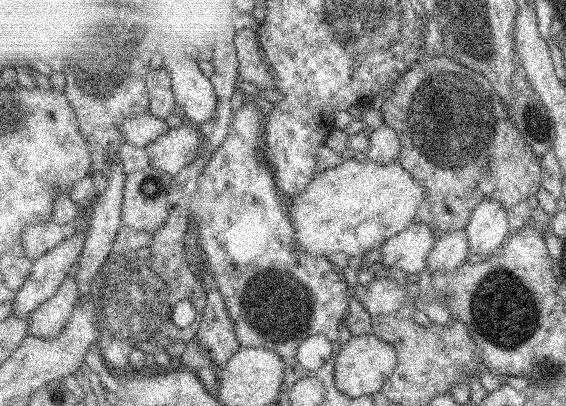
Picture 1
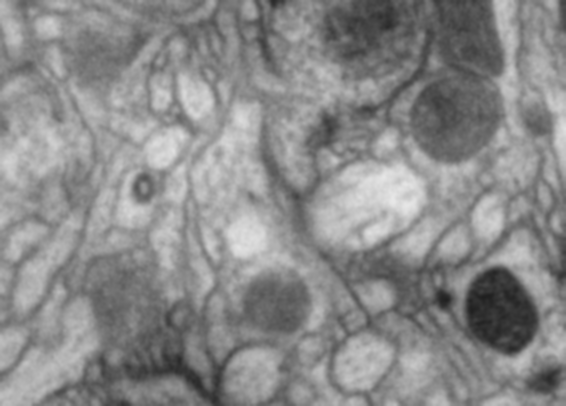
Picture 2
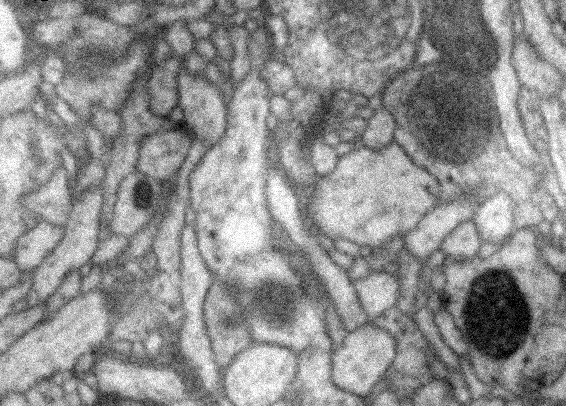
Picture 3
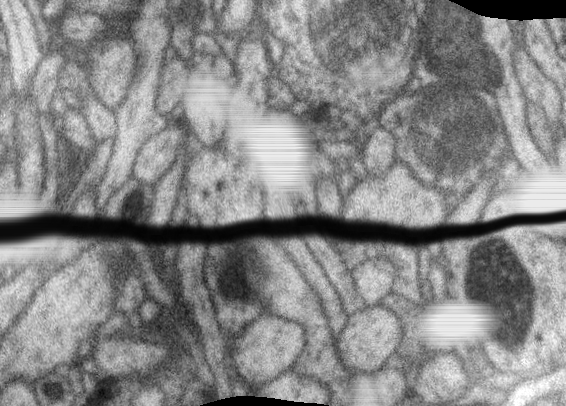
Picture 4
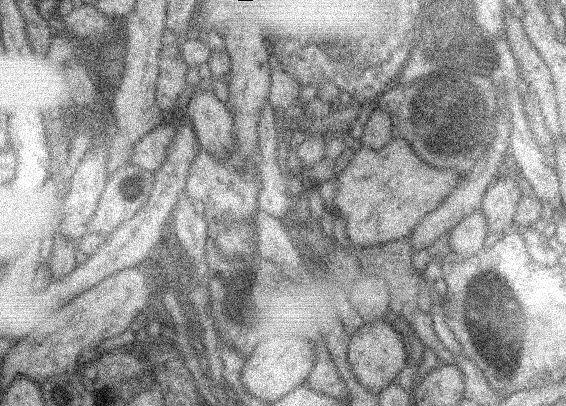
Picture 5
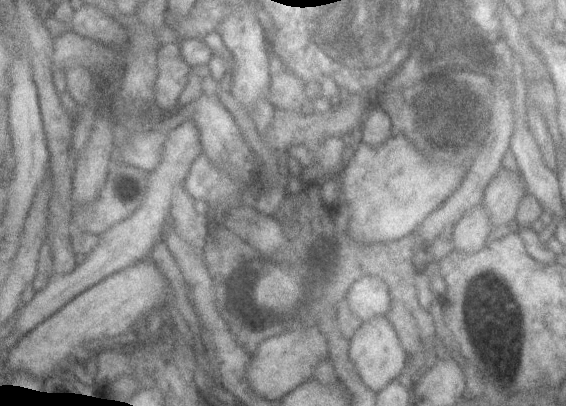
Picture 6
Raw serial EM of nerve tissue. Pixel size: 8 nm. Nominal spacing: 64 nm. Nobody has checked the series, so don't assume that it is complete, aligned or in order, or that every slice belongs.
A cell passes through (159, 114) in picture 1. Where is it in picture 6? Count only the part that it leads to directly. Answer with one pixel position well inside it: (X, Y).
(172, 72)

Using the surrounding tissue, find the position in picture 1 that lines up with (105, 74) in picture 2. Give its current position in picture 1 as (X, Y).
(104, 72)

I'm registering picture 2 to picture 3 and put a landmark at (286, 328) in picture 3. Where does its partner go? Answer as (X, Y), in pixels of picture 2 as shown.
(287, 327)

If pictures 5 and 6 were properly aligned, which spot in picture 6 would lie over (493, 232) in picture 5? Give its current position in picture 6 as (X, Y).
(493, 232)

